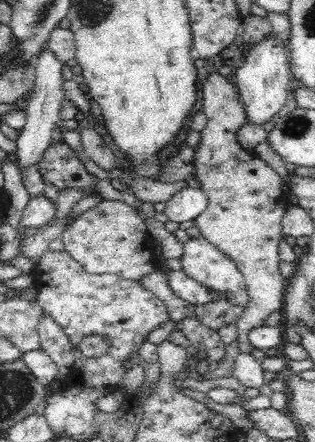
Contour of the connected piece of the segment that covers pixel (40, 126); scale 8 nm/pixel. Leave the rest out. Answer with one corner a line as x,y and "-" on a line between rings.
45,47
39,57
35,60
36,76
33,89
22,105
26,113
25,125
20,129
16,140
16,163
19,167
22,179
24,169
33,164
37,164
43,156
44,151
51,145
51,133
55,129
57,121
60,120
59,109
64,98
62,83
65,79
62,76
63,62
59,61
54,54

